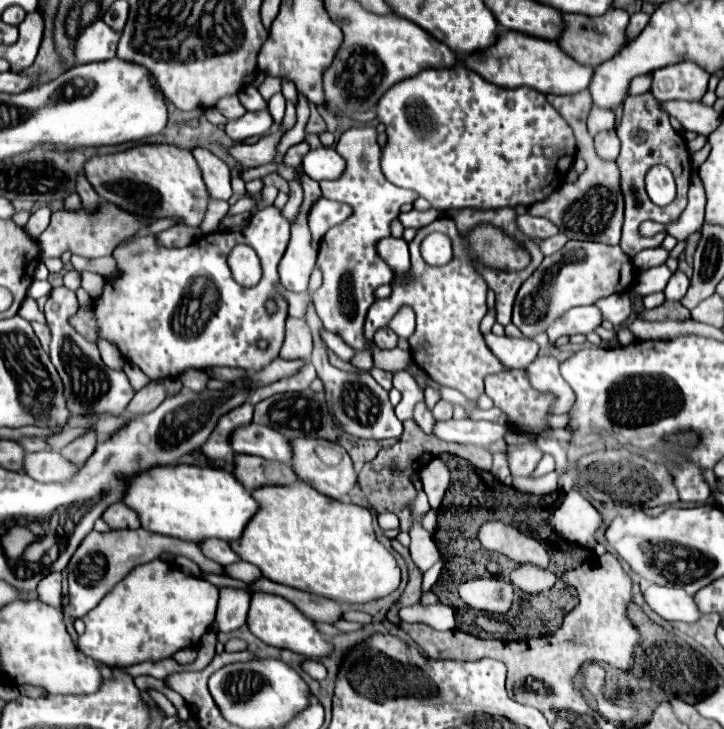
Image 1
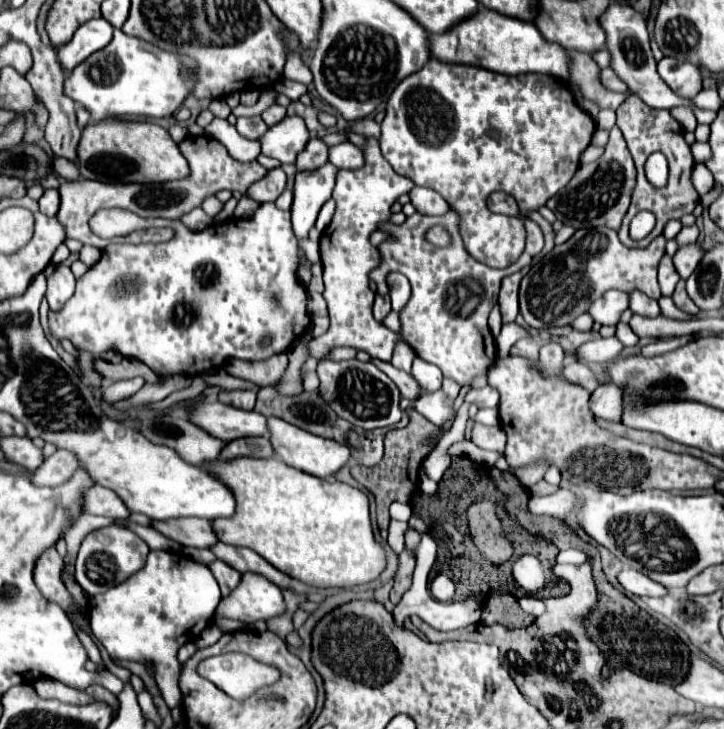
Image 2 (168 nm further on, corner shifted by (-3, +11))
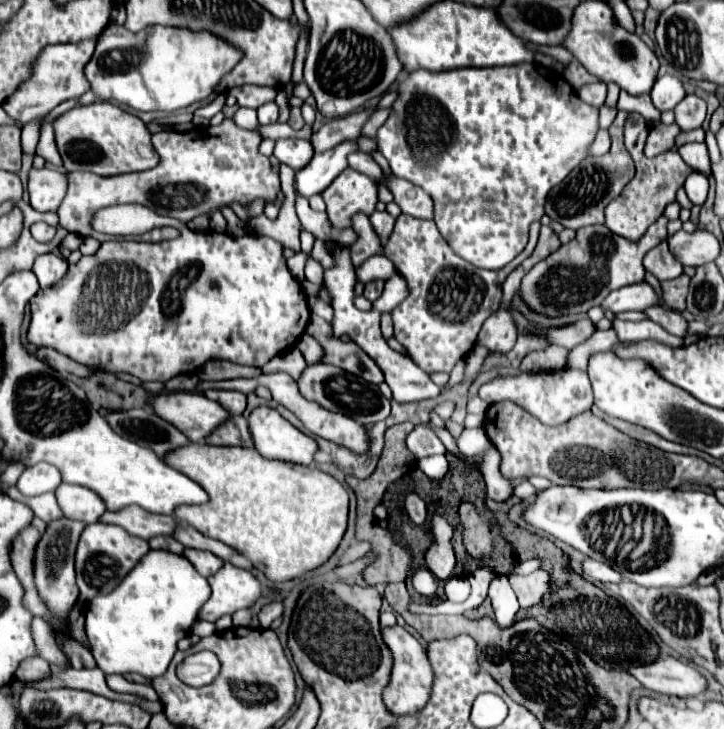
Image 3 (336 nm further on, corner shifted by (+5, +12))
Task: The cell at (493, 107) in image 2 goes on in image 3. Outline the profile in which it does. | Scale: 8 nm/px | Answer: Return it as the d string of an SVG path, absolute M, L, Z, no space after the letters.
M539 62L501 66L501 68L455 68L455 70L445 70L445 72L415 70L415 72L405 74L405 78L397 82L397 98L391 104L391 114L389 114L387 122L377 132L377 146L379 146L381 154L387 158L391 172L395 176L421 186L433 198L435 224L437 224L441 236L453 248L453 252L457 256L461 256L463 260L471 262L473 266L479 266L485 270L499 270L505 264L509 264L525 248L531 222L539 220L545 214L543 204L545 204L547 192L555 184L559 184L587 156L587 148L593 142L597 128L599 128L597 116L599 116L599 108L585 104L559 72L545 68Z

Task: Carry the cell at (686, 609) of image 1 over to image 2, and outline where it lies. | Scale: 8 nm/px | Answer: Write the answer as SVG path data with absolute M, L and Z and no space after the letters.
M623 569L617 575L617 579L619 579L619 585L633 595L659 597L659 595L665 595L665 591L667 591L663 585L653 583L647 575L643 575L641 571L635 571L635 569Z

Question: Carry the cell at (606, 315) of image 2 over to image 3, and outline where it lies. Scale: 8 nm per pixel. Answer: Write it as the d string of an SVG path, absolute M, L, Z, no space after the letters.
M631 284L629 288L613 290L601 302L601 308L617 314L617 312L625 312L625 310L643 310L653 304L657 304L657 296L649 284Z

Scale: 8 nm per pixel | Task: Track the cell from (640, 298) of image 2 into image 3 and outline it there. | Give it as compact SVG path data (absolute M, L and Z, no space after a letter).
M651 306L651 308L645 308L643 310L647 314L647 318L651 318L653 322L661 324L669 334L673 336L685 336L685 330L687 330L687 322L685 318L679 314L679 312L673 312L665 306Z

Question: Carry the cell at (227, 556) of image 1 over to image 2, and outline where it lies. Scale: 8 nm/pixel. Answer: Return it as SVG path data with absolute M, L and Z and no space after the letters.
M183 517L181 521L151 521L151 527L167 539L177 541L179 545L207 549L209 545L217 543L217 537L211 529L211 521L199 517Z

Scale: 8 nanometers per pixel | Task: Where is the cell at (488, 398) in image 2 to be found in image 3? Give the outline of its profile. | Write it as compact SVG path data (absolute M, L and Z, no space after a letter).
M565 368L557 372L523 372L516 377L496 378L482 385L478 395L483 400L487 400L489 404L502 400L513 401L549 426L561 424L593 406L593 390L591 390L589 376L585 370L577 370L577 368Z

